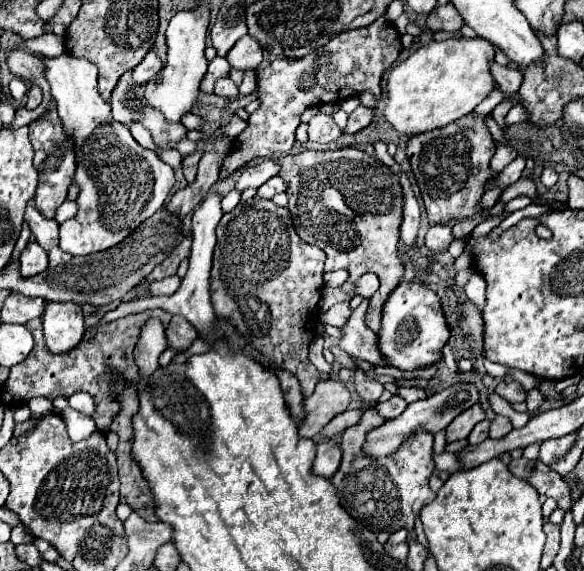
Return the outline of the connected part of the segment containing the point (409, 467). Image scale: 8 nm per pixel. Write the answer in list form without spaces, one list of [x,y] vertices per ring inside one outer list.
[[[367,407],[361,415],[361,421],[353,427],[349,427],[347,431],[343,431],[341,437],[341,451],[343,451],[343,459],[341,465],[337,469],[337,473],[331,477],[331,483],[337,489],[337,497],[341,507],[361,525],[365,525],[367,529],[371,529],[373,533],[393,533],[399,529],[407,529],[409,533],[415,531],[415,519],[419,517],[419,511],[423,505],[431,503],[435,499],[435,493],[429,489],[429,475],[433,473],[433,435],[415,435],[409,437],[403,447],[389,457],[371,461],[365,455],[359,453],[359,449],[355,451],[355,455],[351,455],[351,443],[363,443],[365,441],[365,433],[375,429],[377,425],[381,425],[385,419],[377,415],[377,411],[373,407]]]

